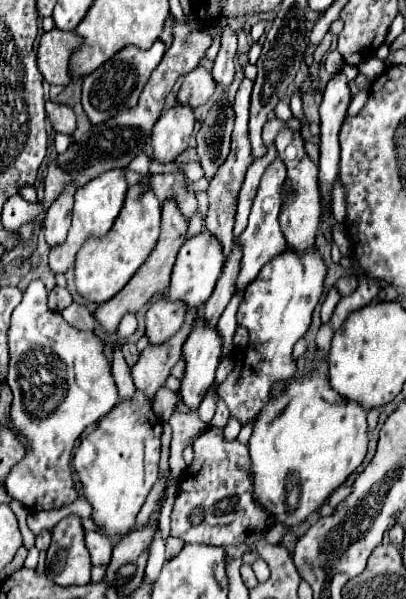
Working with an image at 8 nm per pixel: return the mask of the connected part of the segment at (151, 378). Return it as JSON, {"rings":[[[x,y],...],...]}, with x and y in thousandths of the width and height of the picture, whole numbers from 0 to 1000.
{"rings":[[[463,519],[463,536],[448,553],[438,553],[424,566],[365,576],[350,589],[340,606],[325,613],[325,633],[340,649],[350,649],[369,666],[379,666],[379,656],[409,639],[419,616],[433,609],[433,603],[448,596],[448,576],[463,563],[463,553],[483,533],[483,519]]]}

